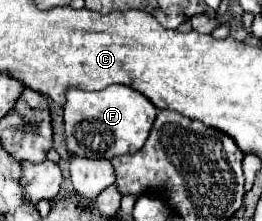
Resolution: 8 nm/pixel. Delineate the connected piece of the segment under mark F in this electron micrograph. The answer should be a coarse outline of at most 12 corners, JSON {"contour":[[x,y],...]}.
{"contour":[[116,84],[68,90],[66,148],[112,160],[144,146],[156,114]]}

